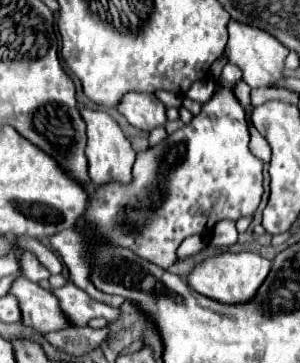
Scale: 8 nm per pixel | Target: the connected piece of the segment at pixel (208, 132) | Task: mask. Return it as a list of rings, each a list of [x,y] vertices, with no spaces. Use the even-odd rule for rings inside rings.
[[[226,63],[220,75],[218,91],[202,105],[198,117],[158,145],[140,151],[128,185],[110,181],[96,187],[84,223],[78,229],[74,227],[50,237],[50,245],[66,263],[74,285],[98,301],[120,307],[124,297],[102,293],[90,281],[92,263],[88,243],[92,243],[92,239],[126,247],[160,269],[168,269],[176,261],[176,249],[186,237],[208,237],[208,231],[212,231],[216,223],[224,219],[236,221],[256,211],[264,193],[264,163],[248,149],[250,133],[246,127],[246,115],[232,91],[240,79],[240,67]]]

